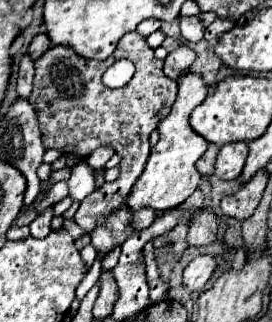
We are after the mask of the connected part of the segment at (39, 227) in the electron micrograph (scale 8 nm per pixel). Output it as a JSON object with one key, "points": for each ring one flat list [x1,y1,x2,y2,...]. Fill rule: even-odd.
{"points":[[46,209,40,217,36,217,32,223,30,223,30,231,32,231,32,237,38,237,38,239,44,239,52,229,50,229,50,221,52,221,52,209]]}

